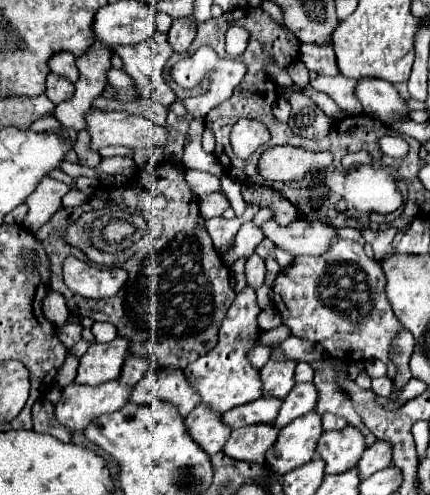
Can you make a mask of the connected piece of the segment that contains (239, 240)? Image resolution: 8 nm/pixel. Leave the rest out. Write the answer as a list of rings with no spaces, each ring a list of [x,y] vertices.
[[[252,221],[242,223],[242,227],[236,233],[234,239],[234,251],[228,257],[222,255],[222,261],[226,265],[232,265],[238,257],[250,257],[254,253],[254,249],[260,245],[262,239],[264,239],[264,235],[262,235],[262,231],[260,231],[258,225],[254,225]]]

